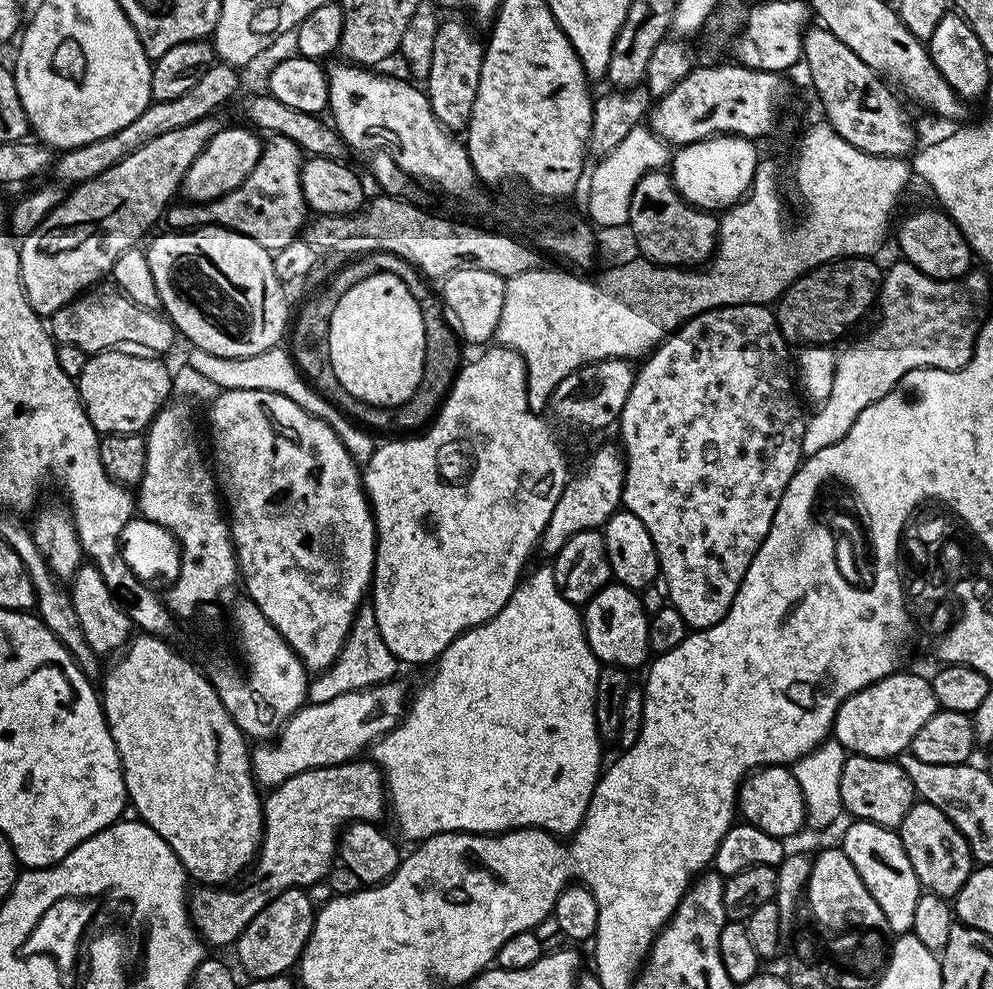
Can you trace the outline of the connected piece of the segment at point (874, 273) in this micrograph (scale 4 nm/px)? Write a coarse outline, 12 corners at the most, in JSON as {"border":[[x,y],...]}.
{"border":[[841,256],[774,304],[792,346],[835,345],[880,299],[875,259]]}

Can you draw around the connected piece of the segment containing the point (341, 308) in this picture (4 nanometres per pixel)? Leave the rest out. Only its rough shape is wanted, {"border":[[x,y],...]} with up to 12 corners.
{"border":[[376,272],[336,297],[330,358],[346,394],[405,404],[422,382],[422,310]]}

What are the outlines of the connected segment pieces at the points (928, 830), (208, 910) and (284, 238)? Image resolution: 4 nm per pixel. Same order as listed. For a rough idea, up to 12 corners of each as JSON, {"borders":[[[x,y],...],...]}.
{"borders":[[[913,804],[898,831],[925,893],[954,898],[974,867],[958,826]],[[357,758],[263,797],[260,876],[200,886],[188,914],[224,948],[278,894],[323,881],[340,833],[386,812]],[[273,135],[233,192],[167,209],[172,230],[229,228],[275,250],[301,235],[306,159]]]}

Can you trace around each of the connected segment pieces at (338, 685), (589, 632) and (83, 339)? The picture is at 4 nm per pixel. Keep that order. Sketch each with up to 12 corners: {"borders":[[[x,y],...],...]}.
{"borders":[[[361,607],[336,661],[309,679],[308,700],[386,684],[397,658],[374,610]],[[615,582],[582,608],[596,659],[649,663],[640,592]],[[115,286],[87,289],[50,317],[57,345],[89,354],[164,354],[167,316]]]}

